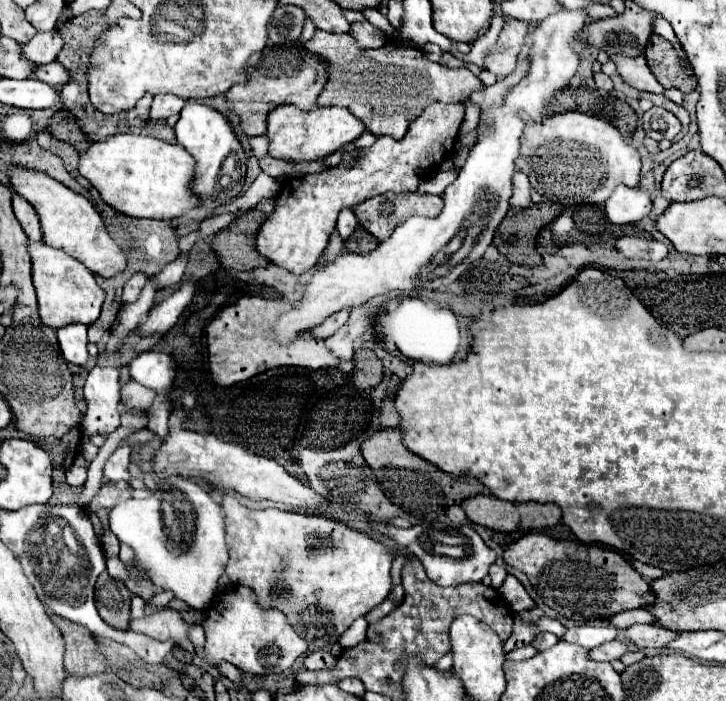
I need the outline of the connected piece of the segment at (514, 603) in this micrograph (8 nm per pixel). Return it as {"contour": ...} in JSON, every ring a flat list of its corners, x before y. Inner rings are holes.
{"contour":[[508,575,506,579,504,579,504,583,500,585,500,595,506,599,506,603,510,605,510,609,514,611,514,613,520,613,520,611,524,611,524,609,532,609,534,607,534,601,530,599,530,595,526,593,526,589,522,587,522,583,516,579,516,577,512,577,512,575]]}

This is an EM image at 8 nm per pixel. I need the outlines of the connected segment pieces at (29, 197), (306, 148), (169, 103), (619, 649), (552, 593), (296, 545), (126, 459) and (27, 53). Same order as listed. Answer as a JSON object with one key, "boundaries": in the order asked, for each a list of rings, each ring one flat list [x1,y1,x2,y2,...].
{"boundaries":[[[20,165,8,167,10,185,12,189,22,195,38,213,42,237,48,245,66,251,70,257,78,259,82,265,86,265,92,273,98,273,102,277,112,277,126,267,126,255,120,251,120,247,110,239,98,211,94,205,80,193,68,189,64,183,56,181,54,177,34,171]],[[280,105,268,113,266,125,266,137,270,141,268,155,294,163,324,159,364,133,364,123,352,117,352,113,344,107,314,107,308,113,304,113,298,107]],[[156,95,150,107,150,119,168,119,170,115,176,115,184,107,184,99,176,95]],[[610,641,610,643,602,643,594,649,588,651,588,659,594,661,612,661,612,659,620,659,624,653,628,651,626,643,622,641]],[[528,533,504,551,504,563,526,573,538,597,560,615,578,623,608,619,626,609,644,607,650,601,648,581,642,579,616,551,578,541,556,541,542,533]],[[224,495,222,509,226,515,226,545,230,553,226,575,230,581,250,587,256,593,260,607,282,611,294,631,318,649,332,649,350,623,382,603,392,589,390,551,368,535,348,529,344,523,336,523,320,515,302,515,278,509,252,511,242,507,234,495]],[[118,447,106,461,104,465,104,477,112,479,112,481,128,481,130,473,128,473,128,463,130,463,130,447]],[[48,31,48,33,36,33,30,43,24,45,22,55,24,59,36,63,36,65,44,65,44,63,52,63,58,55,62,47,62,39,58,31]]]}

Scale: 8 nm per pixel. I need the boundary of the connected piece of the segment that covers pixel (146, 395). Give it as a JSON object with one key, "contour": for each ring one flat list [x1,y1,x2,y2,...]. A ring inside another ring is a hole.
{"contour":[[128,381,120,387,120,401,124,403,126,409,146,411,152,405,154,397,156,397,156,393,152,389,146,389,146,387,138,385,136,381]]}

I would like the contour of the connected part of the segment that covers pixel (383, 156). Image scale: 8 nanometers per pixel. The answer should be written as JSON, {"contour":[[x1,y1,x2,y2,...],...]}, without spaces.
{"contour":[[434,103,418,119,410,123,404,139,396,141,390,137,378,137,372,147,356,149,346,147,344,159,338,167,326,169,314,175,302,175,288,179,280,195,276,197,276,209,264,221,256,233,256,251,272,261,274,265,302,275,312,269,326,249,330,233,336,229,336,219,342,207,354,207,360,201,392,191,414,191,424,175,416,175,414,169,422,167,424,173,432,173,444,157,454,153,456,135,464,121,464,105]]}

